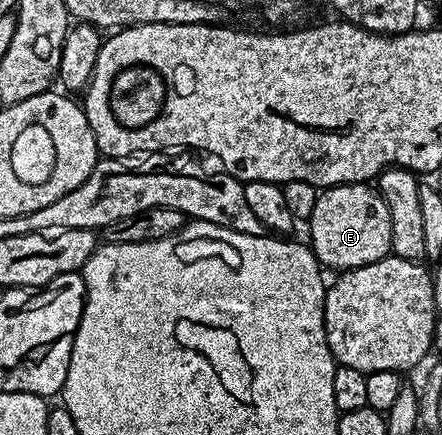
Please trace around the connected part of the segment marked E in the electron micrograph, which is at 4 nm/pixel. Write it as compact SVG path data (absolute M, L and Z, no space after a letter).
M344 183L338 187L324 188L315 201L315 213L307 220L309 239L315 257L322 268L333 270L333 273L350 271L363 265L371 265L384 255L392 252L391 245L391 213L387 213L387 205L383 197L369 183Z

